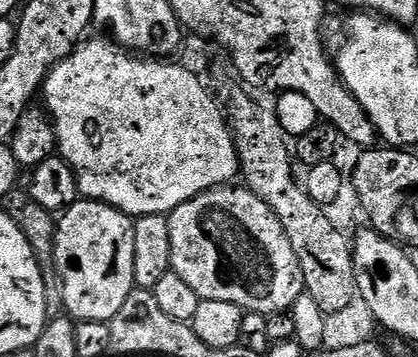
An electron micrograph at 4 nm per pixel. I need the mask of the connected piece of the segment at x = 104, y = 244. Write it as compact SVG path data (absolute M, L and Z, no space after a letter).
M53 157L49 161L41 161L30 172L31 187L29 193L41 209L52 213L60 213L66 207L71 207L57 219L55 228L55 264L63 282L63 305L66 314L75 321L97 321L110 324L113 317L117 317L121 305L125 305L125 297L136 290L133 277L133 229L135 224L132 216L107 203L99 203L96 199L81 198L77 177L73 169L61 157Z

